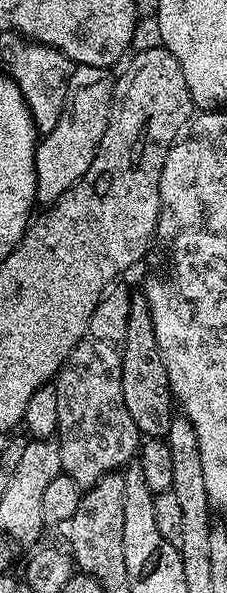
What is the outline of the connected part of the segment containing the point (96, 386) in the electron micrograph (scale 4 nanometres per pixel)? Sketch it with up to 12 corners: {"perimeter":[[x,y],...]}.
{"perimeter":[[99,298],[62,360],[57,442],[80,489],[136,458],[122,393],[131,298]]}

